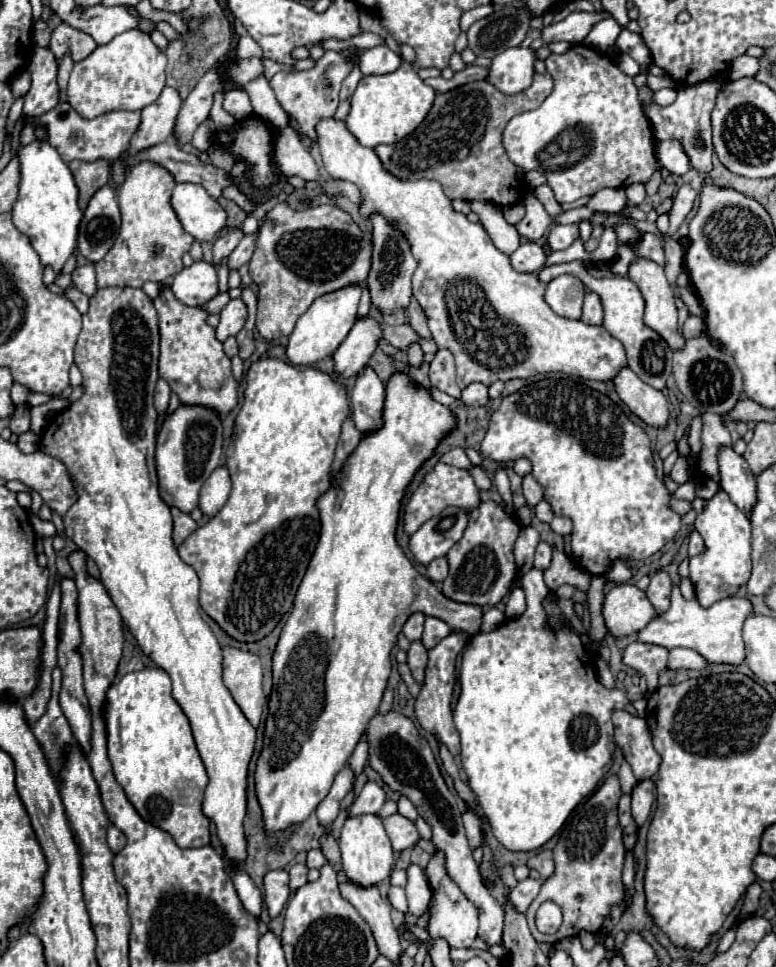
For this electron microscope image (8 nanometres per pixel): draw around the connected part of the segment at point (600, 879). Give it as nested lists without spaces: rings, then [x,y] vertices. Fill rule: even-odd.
[[[608,776],[604,784],[586,800],[582,802],[574,814],[568,818],[564,828],[560,830],[558,842],[554,846],[554,874],[544,880],[540,894],[530,904],[526,918],[536,942],[556,944],[562,938],[578,936],[580,930],[598,932],[610,908],[624,898],[624,884],[622,884],[622,866],[624,866],[624,844],[622,844],[622,828],[618,824],[618,798],[620,782],[618,776]],[[546,900],[556,902],[564,912],[564,922],[560,930],[552,936],[542,936],[542,932],[534,926],[534,914],[538,906]]]

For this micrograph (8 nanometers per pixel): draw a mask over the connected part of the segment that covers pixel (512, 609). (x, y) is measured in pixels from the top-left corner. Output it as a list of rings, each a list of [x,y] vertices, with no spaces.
[[[514,586],[510,598],[508,598],[508,618],[518,618],[526,610],[526,598],[520,586]]]

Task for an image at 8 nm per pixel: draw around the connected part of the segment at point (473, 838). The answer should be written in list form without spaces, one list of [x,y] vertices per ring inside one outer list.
[[[466,810],[466,812],[464,812],[462,820],[464,820],[464,828],[466,828],[466,838],[468,838],[468,844],[470,844],[470,848],[472,848],[472,850],[476,850],[476,848],[482,844],[480,824],[478,824],[476,816],[474,816],[470,810]]]

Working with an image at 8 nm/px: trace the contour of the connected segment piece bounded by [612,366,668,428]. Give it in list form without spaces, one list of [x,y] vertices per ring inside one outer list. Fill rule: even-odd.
[[[628,366],[620,368],[620,372],[612,378],[618,396],[622,402],[646,424],[664,428],[668,422],[668,400],[660,390],[646,386]]]

